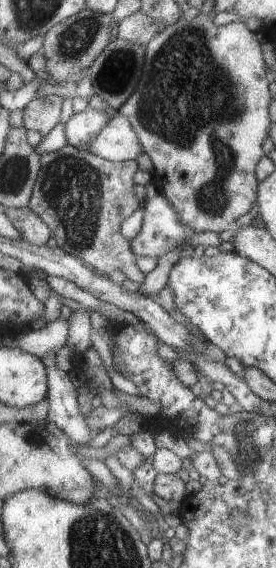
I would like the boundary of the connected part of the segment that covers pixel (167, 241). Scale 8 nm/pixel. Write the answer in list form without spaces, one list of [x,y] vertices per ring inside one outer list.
[[[148,183],[143,193],[146,199],[144,225],[140,235],[132,239],[132,249],[134,249],[136,255],[147,255],[155,257],[158,260],[162,255],[166,255],[168,251],[174,251],[178,245],[184,247],[187,252],[190,252],[193,247],[202,245],[204,248],[208,245],[218,247],[221,242],[224,242],[217,233],[196,233],[196,231],[190,231],[186,225],[182,225],[180,213],[176,209],[172,209],[170,201],[162,193],[158,193],[158,189],[154,187],[153,183]]]

